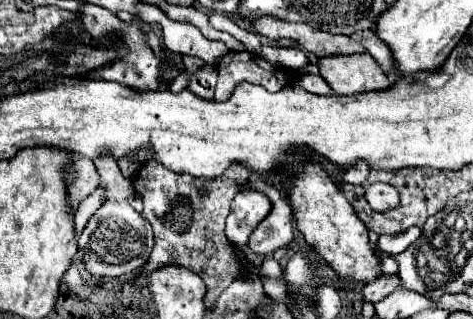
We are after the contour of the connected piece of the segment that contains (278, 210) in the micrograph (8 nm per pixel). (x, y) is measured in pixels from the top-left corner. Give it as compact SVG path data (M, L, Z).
M251 175L249 185L253 189L261 189L273 203L271 213L267 215L265 221L257 225L257 229L249 237L249 247L257 255L271 255L281 247L287 247L293 241L293 217L291 217L291 205L281 197L281 193L267 185L265 179L259 175Z

